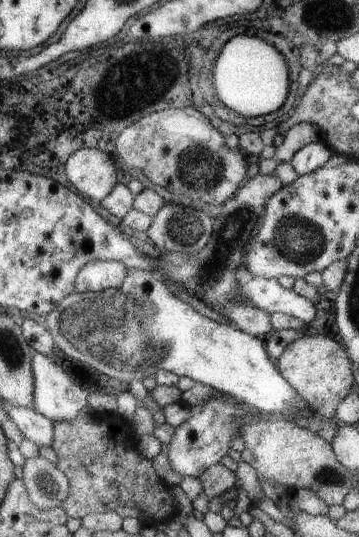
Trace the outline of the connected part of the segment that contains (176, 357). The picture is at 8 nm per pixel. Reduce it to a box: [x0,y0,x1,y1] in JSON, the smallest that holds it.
[20,268,333,433]

